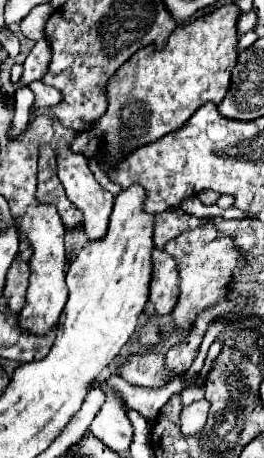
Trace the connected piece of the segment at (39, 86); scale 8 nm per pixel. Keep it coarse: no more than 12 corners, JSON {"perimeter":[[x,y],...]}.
{"perimeter":[[41,80],[28,86],[35,93],[31,114],[61,102],[61,94]]}

